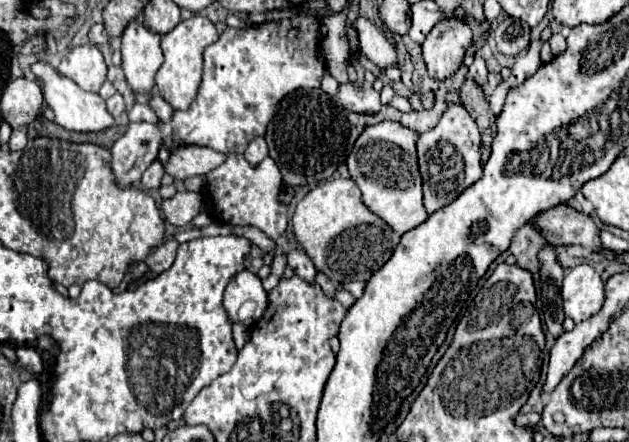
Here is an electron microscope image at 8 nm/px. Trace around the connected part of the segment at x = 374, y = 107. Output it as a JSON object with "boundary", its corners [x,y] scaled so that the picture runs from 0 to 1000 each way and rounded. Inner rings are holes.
{"boundary":[[[544,190],[537,208],[541,235],[566,258],[598,258],[604,253],[604,213],[595,199],[569,199],[563,190]]]}

